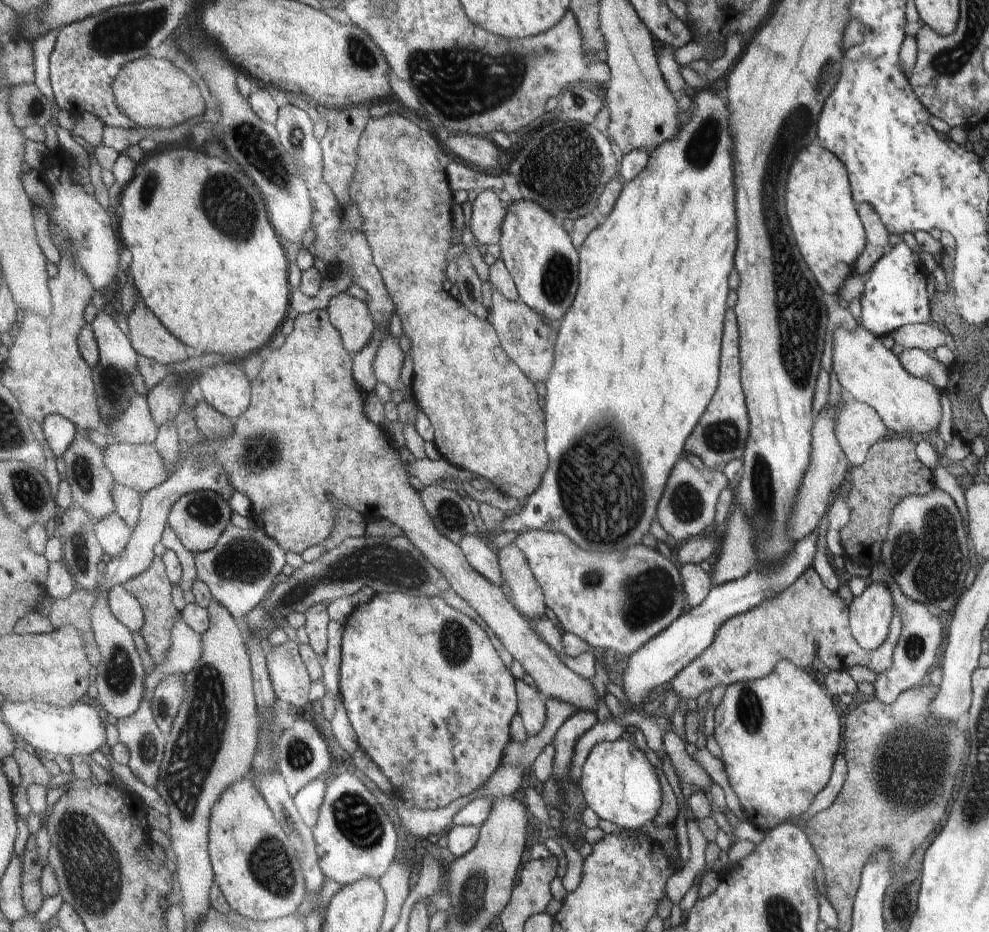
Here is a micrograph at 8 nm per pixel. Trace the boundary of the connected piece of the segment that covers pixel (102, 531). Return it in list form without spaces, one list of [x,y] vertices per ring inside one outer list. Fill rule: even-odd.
[[[119,513],[110,514],[97,521],[95,529],[101,546],[112,558],[118,557],[127,548],[134,533]]]

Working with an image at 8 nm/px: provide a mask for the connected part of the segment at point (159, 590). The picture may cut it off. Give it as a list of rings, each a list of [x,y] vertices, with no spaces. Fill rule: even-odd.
[[[156,556],[151,568],[147,572],[124,582],[122,585],[130,593],[133,593],[137,600],[140,600],[144,615],[146,616],[145,626],[140,633],[148,641],[149,650],[156,660],[156,666],[159,666],[161,663],[164,663],[165,659],[168,659],[168,650],[172,646],[172,632],[178,618],[181,616],[181,612],[173,604],[171,588],[173,588],[174,584],[166,571],[165,561],[162,557]]]

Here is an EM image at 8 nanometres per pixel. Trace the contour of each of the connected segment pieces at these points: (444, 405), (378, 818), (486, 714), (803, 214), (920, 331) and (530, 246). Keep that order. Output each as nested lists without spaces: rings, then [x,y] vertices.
[[[389,112],[384,117],[370,117],[366,129],[361,135],[359,146],[357,147],[359,157],[357,168],[350,184],[349,194],[352,203],[355,204],[360,216],[362,225],[360,229],[368,238],[368,243],[372,246],[372,255],[376,260],[377,268],[381,271],[389,296],[396,304],[396,314],[400,317],[403,334],[410,340],[409,354],[413,362],[413,380],[411,382],[411,392],[418,406],[429,417],[435,433],[435,444],[440,450],[443,458],[458,468],[464,468],[479,474],[489,480],[503,494],[515,497],[519,502],[527,500],[539,487],[544,479],[544,474],[549,468],[549,456],[546,448],[546,412],[543,406],[539,406],[539,394],[530,378],[523,372],[522,368],[505,352],[496,328],[488,321],[475,316],[459,300],[451,296],[441,284],[446,279],[447,254],[454,245],[454,226],[452,208],[453,202],[452,185],[449,184],[448,172],[441,166],[437,158],[433,143],[426,137],[425,133],[415,124],[399,115],[399,112]]]
[[[351,772],[340,774],[328,785],[320,818],[312,831],[322,871],[341,887],[365,877],[379,880],[392,866],[399,851],[398,830],[373,792]]]
[[[402,592],[376,593],[362,606],[356,607],[344,625],[342,640],[342,663],[340,674],[340,694],[349,715],[351,724],[357,733],[360,747],[369,753],[377,766],[389,777],[399,798],[410,805],[422,809],[444,809],[452,802],[468,797],[479,791],[484,784],[502,766],[504,750],[512,740],[512,720],[519,711],[517,680],[509,671],[500,653],[497,652],[488,632],[470,616],[459,612],[441,597],[409,596]]]
[[[811,142],[797,151],[784,184],[784,205],[789,228],[815,282],[826,295],[835,297],[844,280],[853,272],[854,260],[863,252],[866,240],[853,202],[847,171],[840,160],[819,144]]]
[[[929,324],[903,325],[892,330],[888,335],[905,349],[919,349],[926,353],[929,350],[934,351],[937,346],[945,345],[945,335]]]
[[[521,198],[508,207],[499,241],[501,259],[517,285],[521,302],[543,316],[563,320],[579,291],[579,249],[572,236],[540,204]]]

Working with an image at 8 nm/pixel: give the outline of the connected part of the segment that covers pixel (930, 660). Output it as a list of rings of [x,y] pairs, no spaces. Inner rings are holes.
[[[879,562],[870,567],[869,578],[871,581],[882,582],[888,586],[892,596],[894,610],[899,613],[900,635],[893,647],[891,666],[883,673],[877,673],[872,682],[874,688],[873,698],[886,705],[891,704],[903,691],[917,687],[923,676],[936,665],[935,652],[941,644],[941,621],[929,612],[924,604],[907,598],[890,577],[885,565]]]

